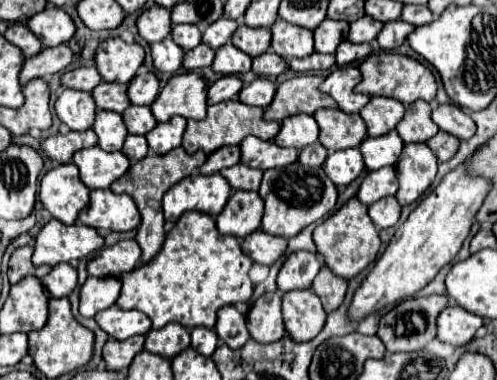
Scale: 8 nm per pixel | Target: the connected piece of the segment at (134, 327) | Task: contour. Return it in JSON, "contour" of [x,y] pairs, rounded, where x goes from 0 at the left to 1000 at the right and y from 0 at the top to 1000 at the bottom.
{"contour":[[[223,805],[191,832],[195,853],[231,895],[252,895],[272,879],[296,879],[304,868],[304,842],[280,816],[239,816]]]}

